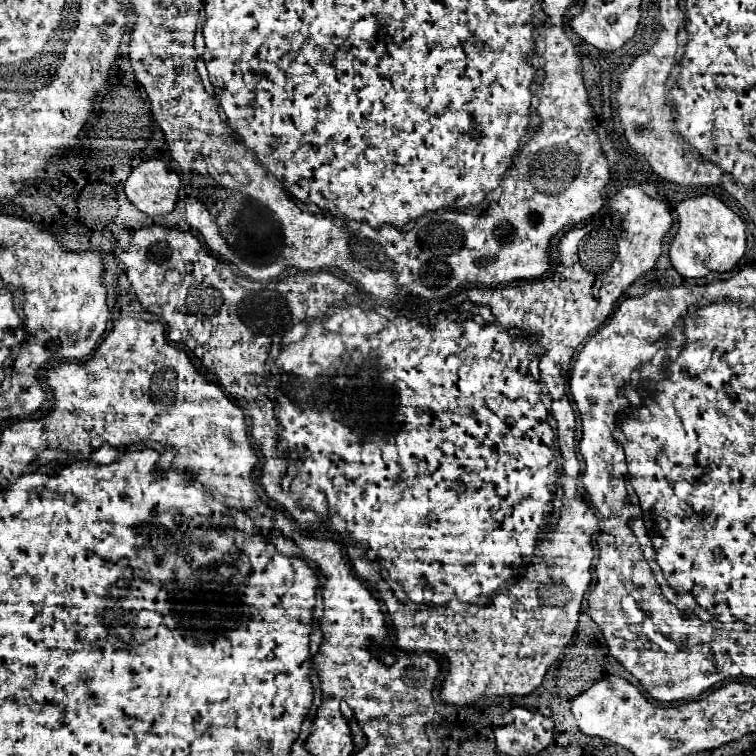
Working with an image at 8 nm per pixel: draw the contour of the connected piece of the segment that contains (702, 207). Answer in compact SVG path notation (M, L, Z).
M703 195L685 199L675 207L679 229L671 243L671 263L683 277L701 279L709 273L731 271L746 251L746 232L743 221L717 197Z

